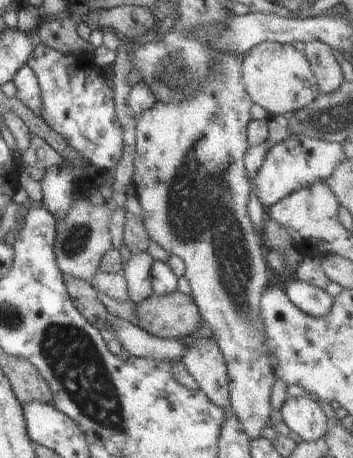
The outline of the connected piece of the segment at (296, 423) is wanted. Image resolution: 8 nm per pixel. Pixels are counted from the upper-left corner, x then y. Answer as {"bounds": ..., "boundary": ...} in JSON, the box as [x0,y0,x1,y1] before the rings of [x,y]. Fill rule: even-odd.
{"bounds":[281,395,329,441],"boundary":[[[305,395],[286,398],[281,413],[294,437],[304,441],[318,441],[320,437],[325,437],[329,419],[315,397]]]}

